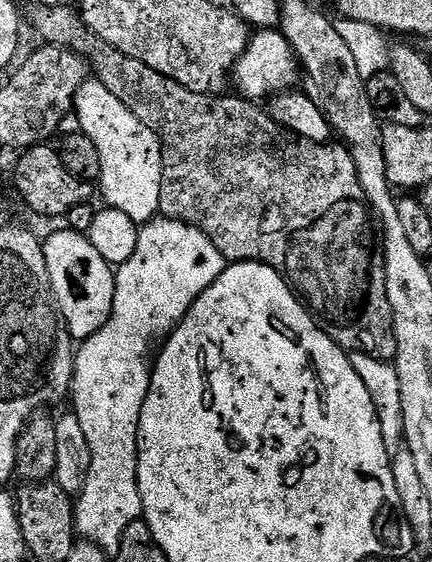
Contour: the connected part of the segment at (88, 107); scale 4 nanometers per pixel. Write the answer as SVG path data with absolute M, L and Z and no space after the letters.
M88 78L84 86L80 86L74 99L73 111L79 118L81 135L86 136L92 142L92 146L96 146L98 155L96 180L97 183L102 183L102 196L106 199L103 201L109 207L120 210L120 214L128 214L128 218L139 226L155 219L159 215L162 162L158 138L154 132L148 130L148 126L144 126L144 122L140 122L140 118L136 118L136 114L132 114L132 110L128 110L124 102L120 102L120 98L116 98L116 94L112 94L112 90L108 90L108 86L104 86L96 78Z

